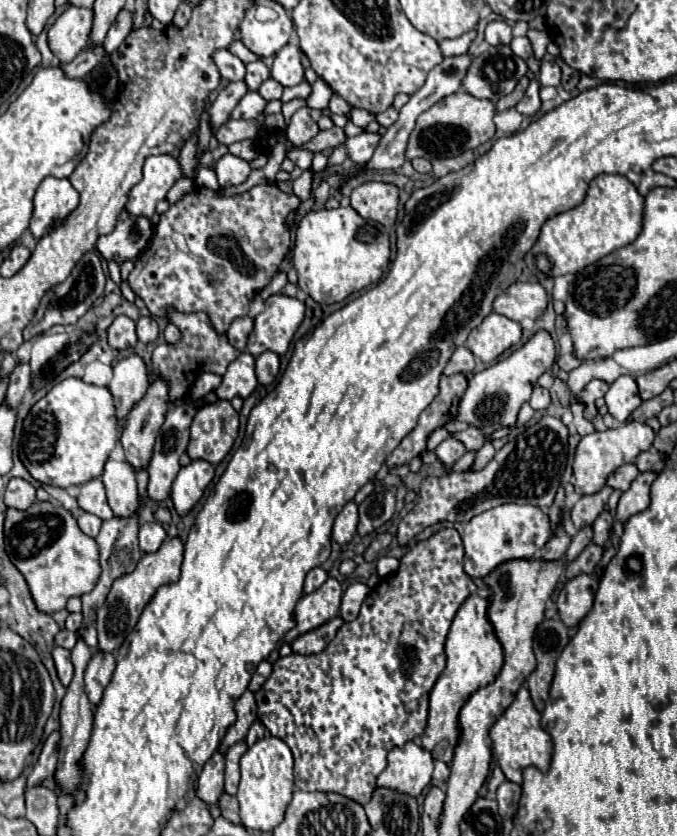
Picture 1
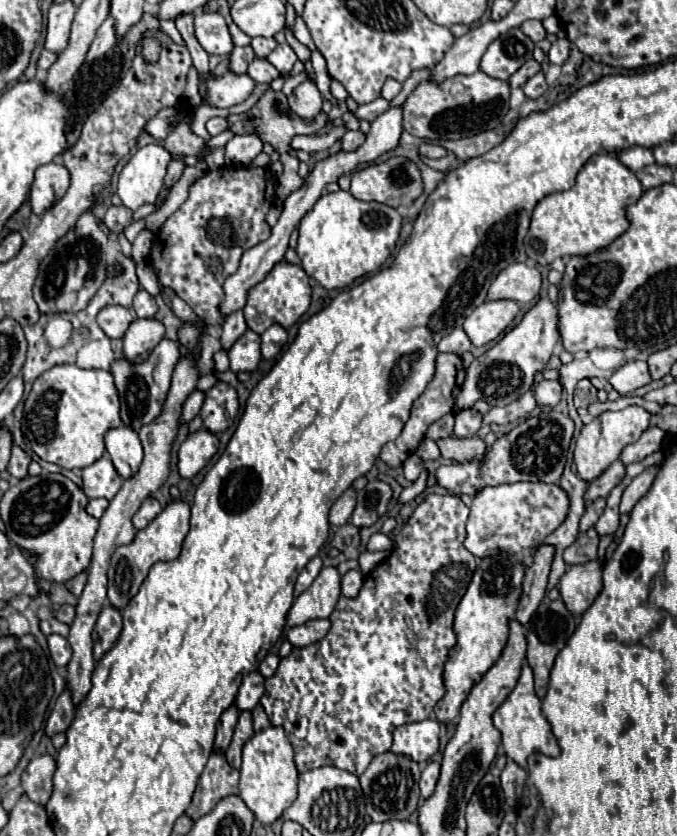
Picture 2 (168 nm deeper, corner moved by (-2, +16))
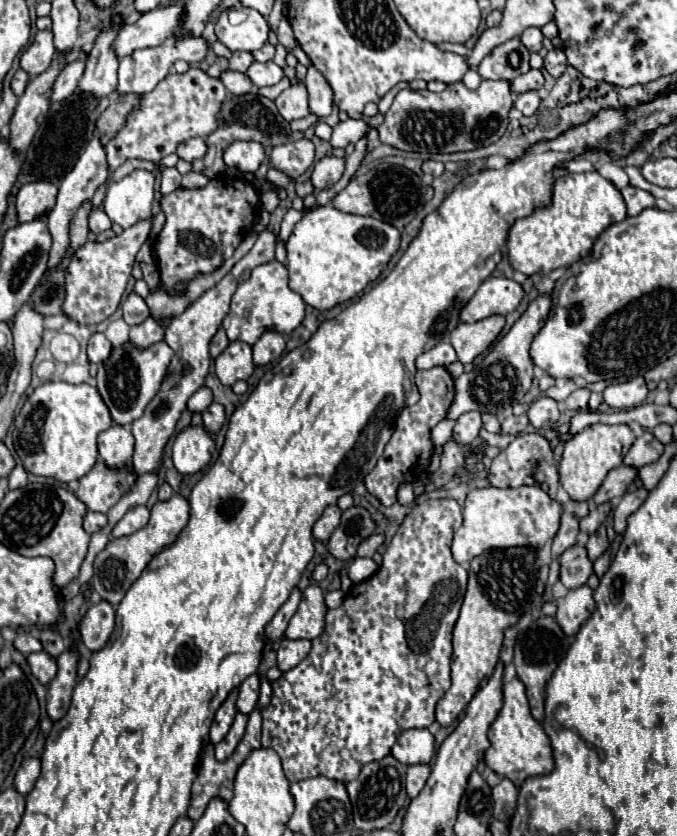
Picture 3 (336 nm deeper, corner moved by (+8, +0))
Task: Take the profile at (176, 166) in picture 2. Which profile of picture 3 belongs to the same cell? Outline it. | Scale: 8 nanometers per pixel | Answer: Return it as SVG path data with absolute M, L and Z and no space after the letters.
M151 218L139 220L123 234L109 238L105 242L87 242L81 246L67 268L67 296L63 302L63 312L67 318L77 320L79 324L99 324L109 318L125 292L131 268L135 264L135 254L147 242L151 230Z

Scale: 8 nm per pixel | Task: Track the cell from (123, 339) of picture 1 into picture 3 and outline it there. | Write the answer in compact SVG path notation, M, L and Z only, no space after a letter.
M95 332L89 338L87 354L89 354L89 362L103 362L103 360L107 360L107 356L111 354L111 342L105 338L105 334Z

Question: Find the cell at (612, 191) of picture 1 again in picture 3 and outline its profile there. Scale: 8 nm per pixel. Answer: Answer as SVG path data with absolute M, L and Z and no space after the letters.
M583 172L583 174L563 174L555 180L555 188L553 188L553 202L551 206L545 208L537 208L531 216L519 218L515 220L515 224L509 230L509 262L515 270L523 272L525 276L533 276L533 274L549 274L555 268L569 268L571 264L579 262L581 258L591 256L591 248L595 244L595 240L599 238L599 234L615 222L621 222L627 216L627 208L625 208L625 200L621 196L621 192L607 180L603 178L599 172Z

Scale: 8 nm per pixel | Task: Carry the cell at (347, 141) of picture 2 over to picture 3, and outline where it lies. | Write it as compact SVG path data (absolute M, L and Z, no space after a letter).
M325 156L319 162L315 162L315 168L311 172L311 182L317 190L325 190L333 186L345 172L345 158L339 156Z

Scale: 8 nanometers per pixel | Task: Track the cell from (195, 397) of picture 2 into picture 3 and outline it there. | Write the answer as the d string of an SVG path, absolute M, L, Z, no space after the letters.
M203 386L189 398L187 406L189 406L189 412L195 414L195 412L203 412L211 402L213 402L213 394L211 394L211 390L207 386Z

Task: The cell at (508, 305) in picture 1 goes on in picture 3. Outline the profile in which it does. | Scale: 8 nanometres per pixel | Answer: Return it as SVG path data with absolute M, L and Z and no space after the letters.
M487 278L469 304L461 310L463 322L477 322L493 314L509 314L517 310L525 296L525 290L519 282L511 278Z

